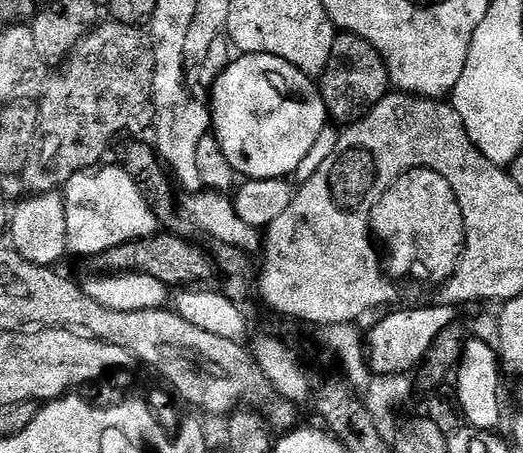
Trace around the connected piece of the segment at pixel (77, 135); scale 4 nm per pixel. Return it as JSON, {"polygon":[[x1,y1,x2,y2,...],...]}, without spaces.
{"polygon":[[111,20,101,21,99,24,92,27,91,30,85,34,79,45,72,50,65,62,61,65,62,70,56,71,49,77,44,85,43,94,38,98,38,105,40,104,40,111,36,114,36,126,40,129,40,143,34,146,34,154,36,150,36,162,44,170,25,169,22,174,24,178,24,186,33,195,37,194,51,194,59,191,65,182,70,180,70,176,74,176,80,170,90,170,99,167,105,161,104,153,112,146,112,141,115,140,119,134,136,134,132,136,140,136,143,130,146,132,152,130,152,122,156,118,156,109,152,103,152,93,154,92,154,56,152,55,152,48,149,39,146,37,145,31,139,26,127,26,121,22,113,22]]}

